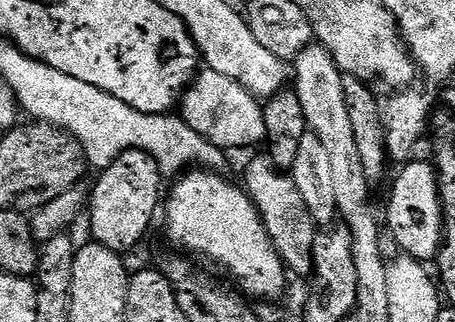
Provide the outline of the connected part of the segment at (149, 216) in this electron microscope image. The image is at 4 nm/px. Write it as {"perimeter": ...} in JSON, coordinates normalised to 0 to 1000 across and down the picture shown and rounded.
{"perimeter":[[[299,460],[268,472],[211,547],[218,550],[196,584],[196,630],[187,646],[187,683],[200,693],[198,742],[251,783],[281,789],[312,752],[341,683],[341,655],[347,646],[352,655],[363,550],[349,528],[349,506],[327,475]]]}

